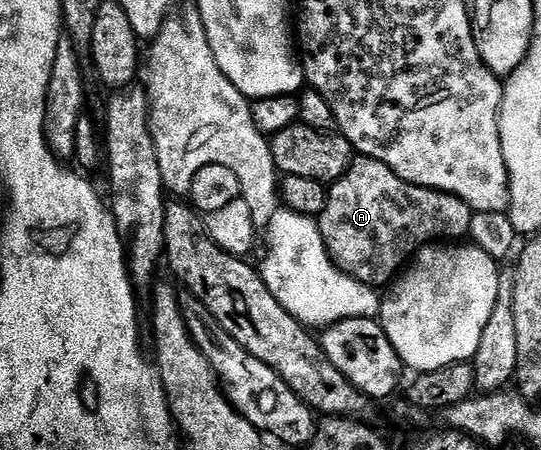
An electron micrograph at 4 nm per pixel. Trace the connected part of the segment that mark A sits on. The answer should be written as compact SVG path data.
M358 157L344 177L329 184L326 207L317 224L330 260L345 275L382 289L421 247L435 241L465 240L470 233L471 216L470 206L455 195L414 187L388 165Z

